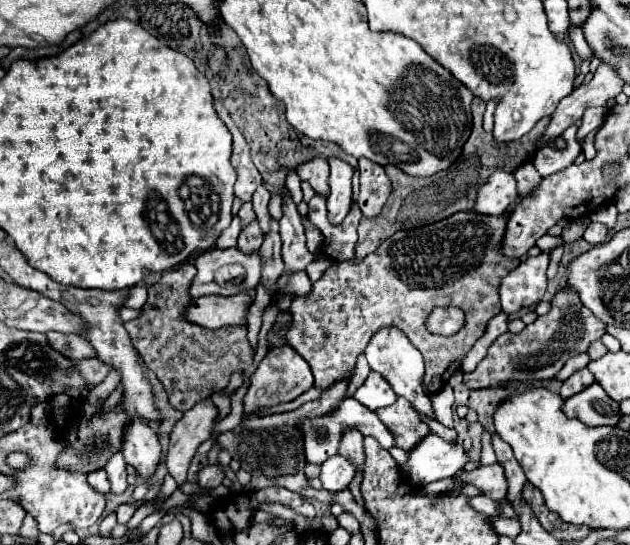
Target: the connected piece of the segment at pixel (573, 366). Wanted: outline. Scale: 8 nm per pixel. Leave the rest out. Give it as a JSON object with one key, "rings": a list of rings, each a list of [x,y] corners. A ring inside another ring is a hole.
{"rings":[[[581,353],[579,357],[569,359],[569,361],[565,363],[565,367],[563,367],[563,369],[557,373],[557,377],[555,377],[555,379],[565,381],[567,377],[571,377],[571,373],[573,373],[573,371],[579,371],[579,369],[587,367],[587,363],[589,363],[589,355],[587,355],[587,353]]]}

